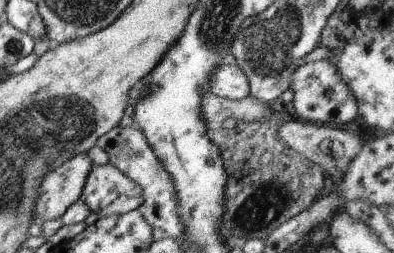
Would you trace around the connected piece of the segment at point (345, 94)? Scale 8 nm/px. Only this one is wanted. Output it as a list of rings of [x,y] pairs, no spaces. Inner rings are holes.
[[[319,60],[299,66],[291,72],[289,88],[296,117],[306,122],[346,124],[357,118],[357,106],[347,84],[342,82],[335,66],[327,60]]]

